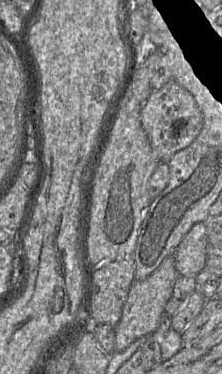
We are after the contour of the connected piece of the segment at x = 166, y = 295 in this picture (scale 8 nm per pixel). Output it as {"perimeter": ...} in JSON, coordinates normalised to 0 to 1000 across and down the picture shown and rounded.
{"perimeter":[[[761,682],[667,741],[644,749],[608,749],[595,757],[577,794],[554,816],[545,850],[514,874],[514,941],[563,936],[622,904],[676,896],[707,880],[743,837],[743,818],[775,789],[784,759],[806,738],[811,733],[788,714],[784,682]]]}

